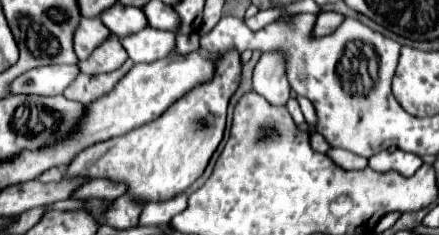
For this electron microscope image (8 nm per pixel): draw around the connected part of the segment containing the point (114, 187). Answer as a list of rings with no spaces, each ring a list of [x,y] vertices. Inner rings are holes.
[[[89,180],[83,184],[83,188],[77,188],[71,198],[103,198],[103,200],[113,200],[119,198],[121,194],[127,192],[125,184],[115,184],[109,180]]]

